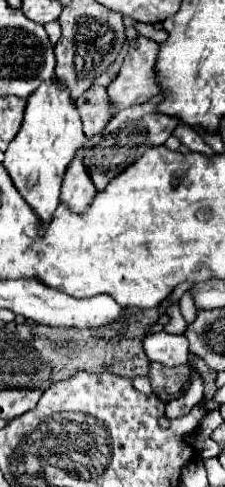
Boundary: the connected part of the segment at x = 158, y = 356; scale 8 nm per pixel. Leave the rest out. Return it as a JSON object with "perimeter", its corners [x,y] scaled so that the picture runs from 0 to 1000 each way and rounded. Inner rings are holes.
{"perimeter":[[[684,682],[649,686],[631,715],[667,743],[720,743],[729,752],[818,752],[836,743],[836,698],[791,686]]]}

